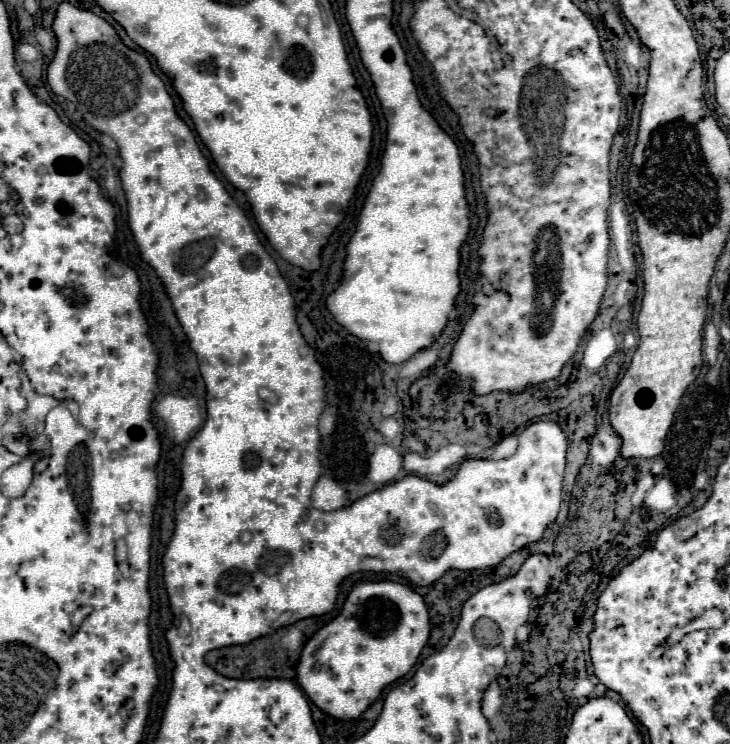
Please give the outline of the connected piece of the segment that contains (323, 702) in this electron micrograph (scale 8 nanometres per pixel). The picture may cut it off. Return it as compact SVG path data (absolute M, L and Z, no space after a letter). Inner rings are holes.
M390 580L358 582L342 612L306 642L300 670L296 670L298 684L320 710L340 720L356 720L388 684L412 668L429 640L430 629L422 596L406 584Z

